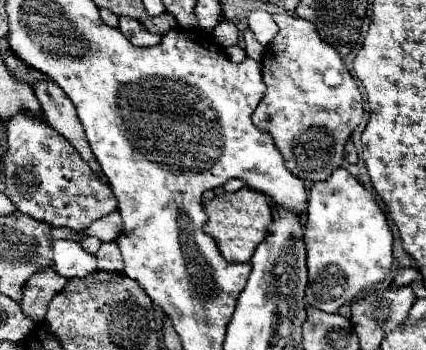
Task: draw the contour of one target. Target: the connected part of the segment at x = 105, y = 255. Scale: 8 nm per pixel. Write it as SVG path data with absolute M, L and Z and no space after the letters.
M103 242L101 248L97 250L97 260L99 260L99 270L105 272L123 272L123 256L119 250L117 242Z

